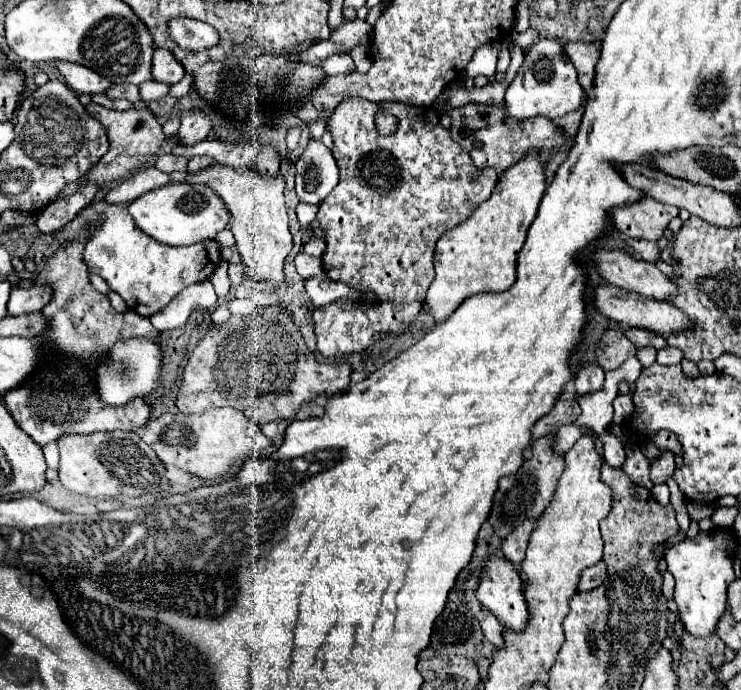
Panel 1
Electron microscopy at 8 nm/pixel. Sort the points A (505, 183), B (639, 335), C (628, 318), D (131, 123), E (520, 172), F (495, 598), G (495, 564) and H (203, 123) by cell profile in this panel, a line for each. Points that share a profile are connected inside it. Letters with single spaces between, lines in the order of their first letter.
A E
B
C
D
F G
H

